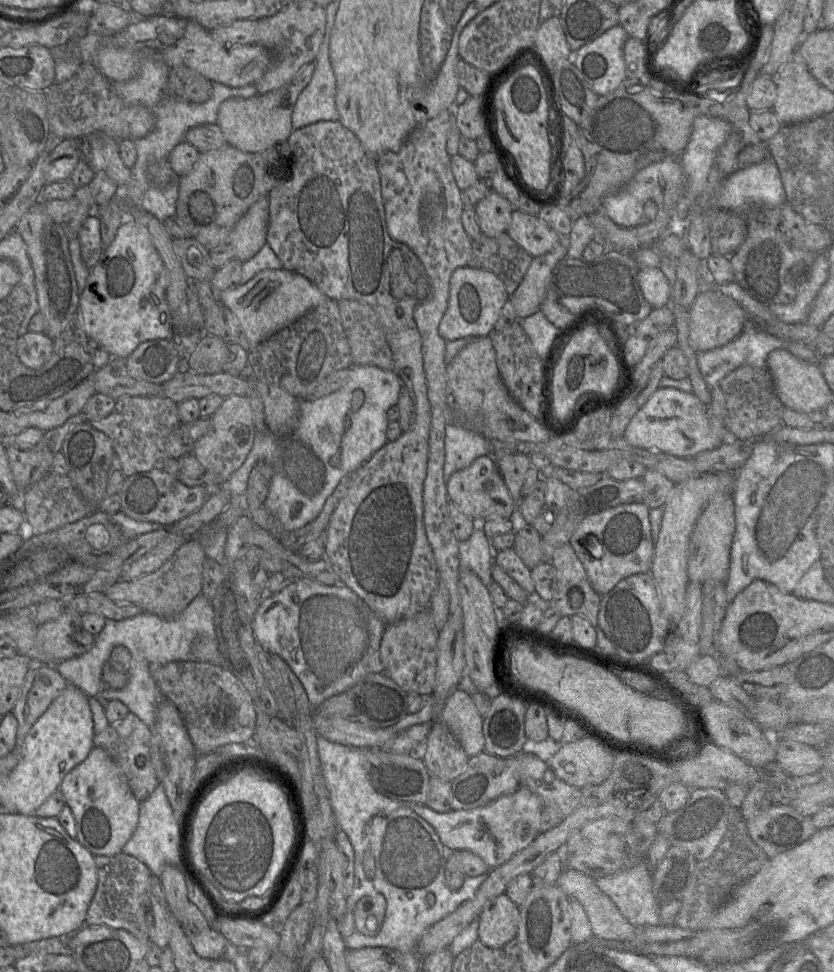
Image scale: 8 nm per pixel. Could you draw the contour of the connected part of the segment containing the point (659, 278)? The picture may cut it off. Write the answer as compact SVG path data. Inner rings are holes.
M660 267L639 271L639 286L646 301L653 309L669 303L672 284Z

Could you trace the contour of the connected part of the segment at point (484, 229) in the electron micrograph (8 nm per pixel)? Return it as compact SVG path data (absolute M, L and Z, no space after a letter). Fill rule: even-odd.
M491 191L474 209L482 234L494 237L507 232L514 210L503 196Z

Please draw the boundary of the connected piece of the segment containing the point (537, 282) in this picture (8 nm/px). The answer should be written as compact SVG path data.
M566 238L550 252L534 257L520 285L509 299L517 313L517 319L538 312L546 297L552 273L557 264L567 256Z

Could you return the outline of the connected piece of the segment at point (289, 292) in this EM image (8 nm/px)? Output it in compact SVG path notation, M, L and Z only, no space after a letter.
M284 268L264 270L243 285L217 292L217 300L227 306L238 319L243 337L250 345L263 342L326 298L328 297L305 276Z

